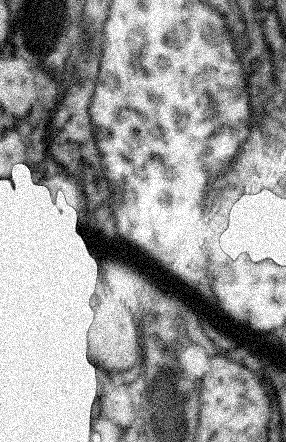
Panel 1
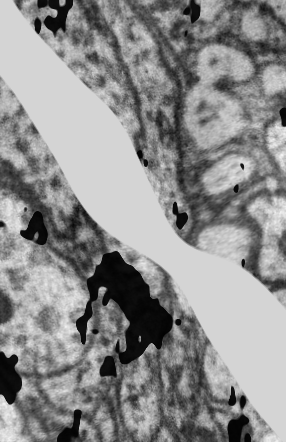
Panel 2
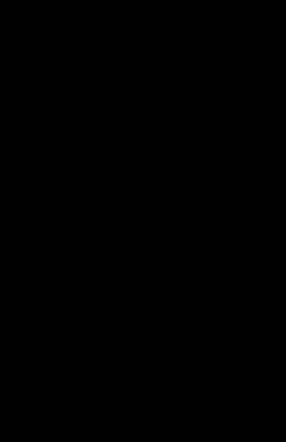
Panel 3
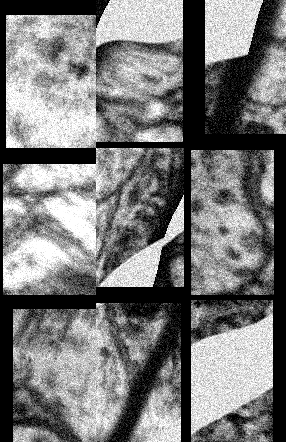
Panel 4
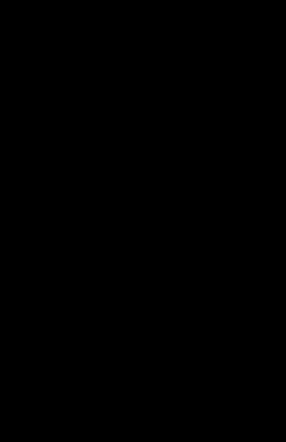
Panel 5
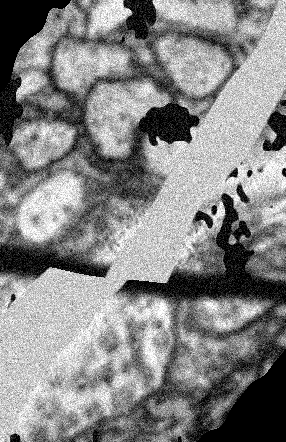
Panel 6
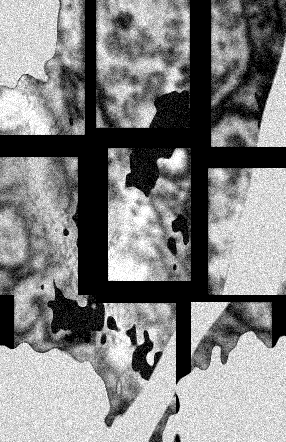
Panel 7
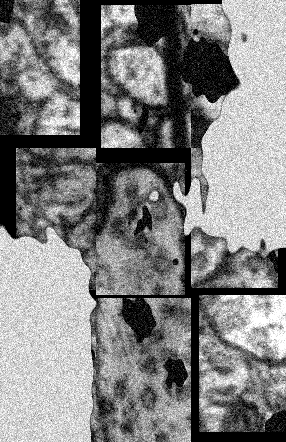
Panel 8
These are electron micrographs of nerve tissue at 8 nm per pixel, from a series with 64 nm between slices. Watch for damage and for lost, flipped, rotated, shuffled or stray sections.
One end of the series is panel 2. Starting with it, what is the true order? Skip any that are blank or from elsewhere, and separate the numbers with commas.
2, 7, 4, 8, 1, 6

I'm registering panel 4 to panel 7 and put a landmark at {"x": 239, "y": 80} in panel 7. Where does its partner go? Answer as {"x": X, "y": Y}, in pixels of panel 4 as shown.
{"x": 40, "y": 382}

